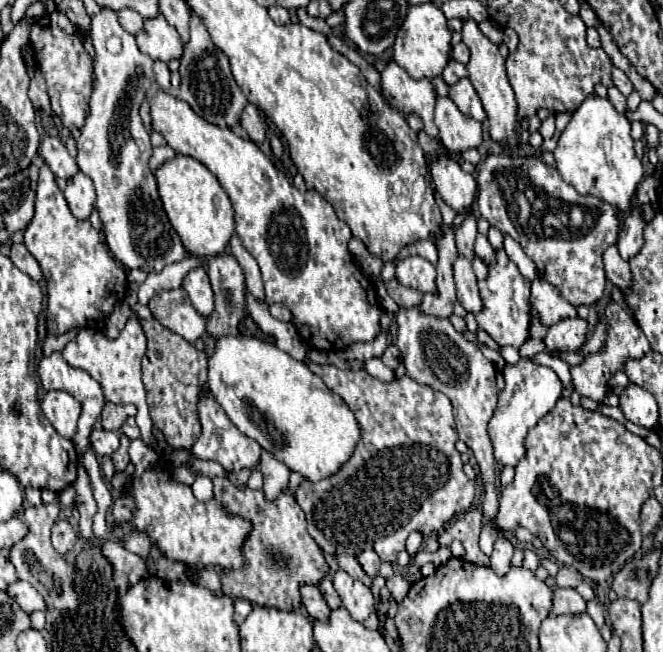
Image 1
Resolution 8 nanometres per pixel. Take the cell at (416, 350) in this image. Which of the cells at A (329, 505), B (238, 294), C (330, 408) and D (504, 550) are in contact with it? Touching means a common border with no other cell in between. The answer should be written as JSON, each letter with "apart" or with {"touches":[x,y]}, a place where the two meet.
{"A":{"touches":[441,393]},"B":"apart","C":"apart","D":{"touches":[494,543]}}

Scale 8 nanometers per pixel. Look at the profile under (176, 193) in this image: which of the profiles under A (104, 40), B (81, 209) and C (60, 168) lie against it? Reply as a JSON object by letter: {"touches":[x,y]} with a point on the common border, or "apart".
{"A":{"touches":[167,216]},"B":"apart","C":"apart"}

